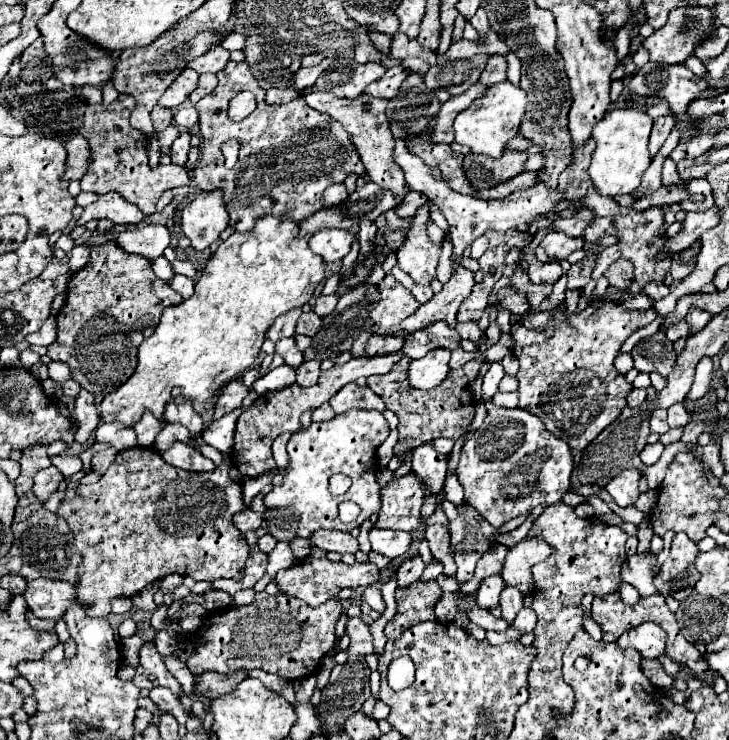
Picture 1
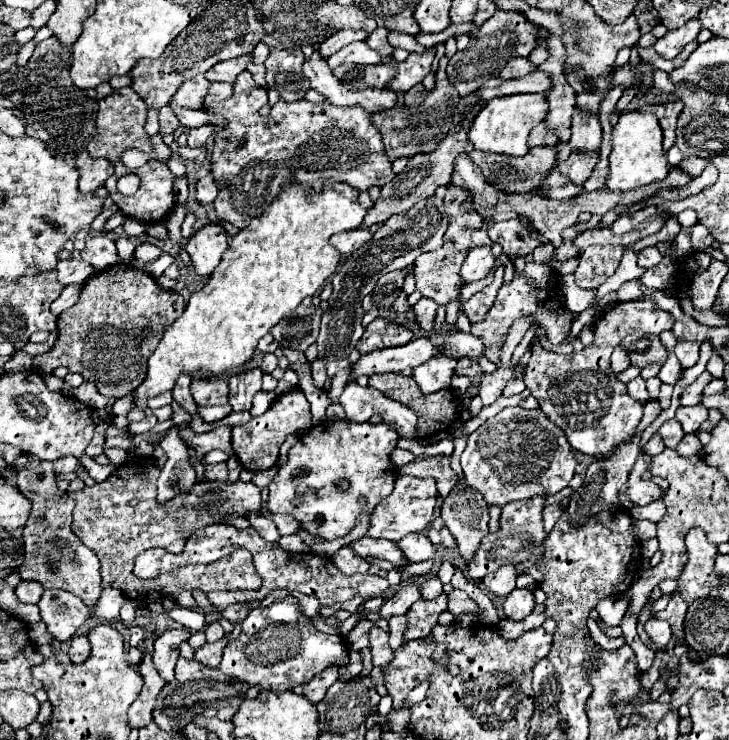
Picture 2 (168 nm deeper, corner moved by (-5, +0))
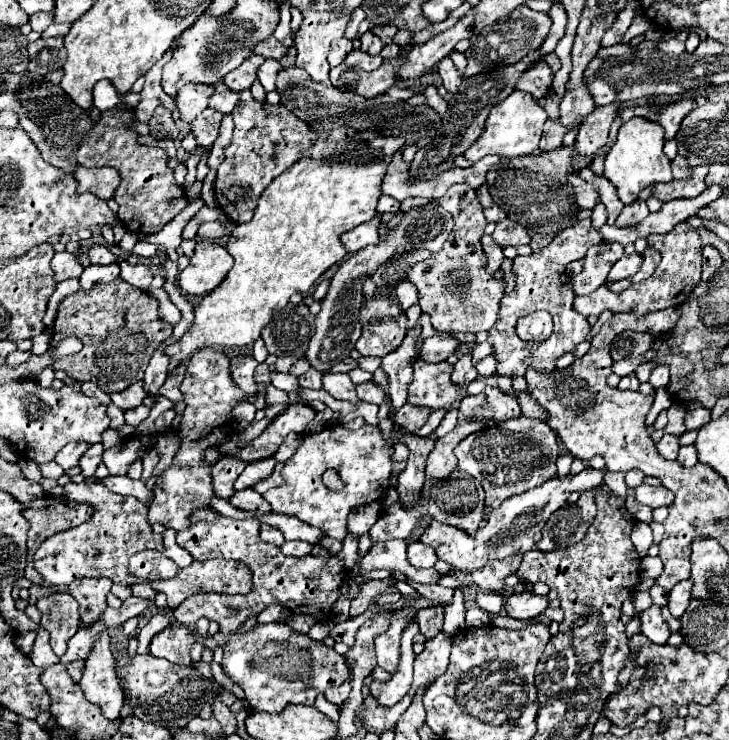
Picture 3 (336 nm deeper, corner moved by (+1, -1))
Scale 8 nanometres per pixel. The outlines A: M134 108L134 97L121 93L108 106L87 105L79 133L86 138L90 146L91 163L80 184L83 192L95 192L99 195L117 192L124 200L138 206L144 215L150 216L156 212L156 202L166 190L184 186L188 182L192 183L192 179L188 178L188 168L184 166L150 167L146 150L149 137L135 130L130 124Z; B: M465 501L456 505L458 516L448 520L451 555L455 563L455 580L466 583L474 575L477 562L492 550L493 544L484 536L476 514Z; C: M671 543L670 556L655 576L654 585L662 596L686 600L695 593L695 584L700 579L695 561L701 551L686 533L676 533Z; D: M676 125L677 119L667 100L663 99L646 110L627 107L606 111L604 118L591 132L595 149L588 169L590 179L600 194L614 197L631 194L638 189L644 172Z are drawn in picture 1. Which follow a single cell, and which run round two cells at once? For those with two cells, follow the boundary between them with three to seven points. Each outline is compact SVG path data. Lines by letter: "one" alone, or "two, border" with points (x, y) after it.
A: one
B: one
C: one
D: two, border (646, 110), (646, 113), (653, 120), (647, 146), (653, 156)

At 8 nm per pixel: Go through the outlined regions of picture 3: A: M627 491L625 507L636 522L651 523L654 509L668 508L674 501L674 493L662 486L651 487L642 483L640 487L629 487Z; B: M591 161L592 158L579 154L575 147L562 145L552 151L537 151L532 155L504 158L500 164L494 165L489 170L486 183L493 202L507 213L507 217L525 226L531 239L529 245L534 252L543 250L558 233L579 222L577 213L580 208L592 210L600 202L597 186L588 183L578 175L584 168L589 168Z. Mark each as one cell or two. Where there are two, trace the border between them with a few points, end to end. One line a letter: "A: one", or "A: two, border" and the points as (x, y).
A: two, border (635, 488), (633, 496), (636, 500), (653, 509)
B: two, border (577, 174), (570, 175), (567, 180), (574, 191), (575, 202), (579, 208)

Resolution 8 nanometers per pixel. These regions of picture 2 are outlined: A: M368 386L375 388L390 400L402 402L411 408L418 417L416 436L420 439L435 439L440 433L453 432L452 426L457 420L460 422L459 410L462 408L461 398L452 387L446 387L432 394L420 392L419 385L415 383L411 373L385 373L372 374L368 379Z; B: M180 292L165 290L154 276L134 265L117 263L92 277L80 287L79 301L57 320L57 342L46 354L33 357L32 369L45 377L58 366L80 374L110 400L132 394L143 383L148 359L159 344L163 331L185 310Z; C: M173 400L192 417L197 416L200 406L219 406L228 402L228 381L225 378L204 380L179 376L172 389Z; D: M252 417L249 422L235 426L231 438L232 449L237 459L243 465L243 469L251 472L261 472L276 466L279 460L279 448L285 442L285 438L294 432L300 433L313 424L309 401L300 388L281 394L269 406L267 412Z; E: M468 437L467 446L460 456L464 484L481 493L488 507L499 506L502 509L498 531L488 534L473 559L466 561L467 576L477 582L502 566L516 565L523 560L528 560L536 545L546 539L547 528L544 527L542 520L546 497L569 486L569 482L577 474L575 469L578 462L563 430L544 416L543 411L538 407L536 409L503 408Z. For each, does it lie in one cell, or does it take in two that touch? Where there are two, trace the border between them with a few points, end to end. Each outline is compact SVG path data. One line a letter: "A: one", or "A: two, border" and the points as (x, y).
A: one
B: one
C: two, border (192, 379), (189, 387), (190, 392), (192, 399), (199, 406)
D: one
E: two, border (545, 497), (534, 496), (532, 498), (515, 500), (501, 508)

